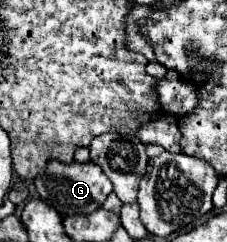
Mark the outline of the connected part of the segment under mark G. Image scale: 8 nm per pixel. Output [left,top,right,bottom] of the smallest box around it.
[34,159,112,215]

